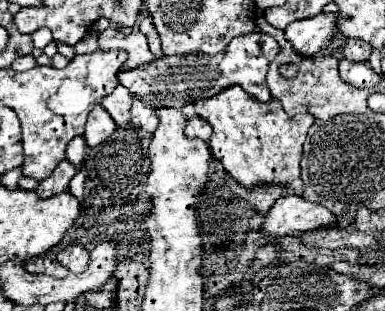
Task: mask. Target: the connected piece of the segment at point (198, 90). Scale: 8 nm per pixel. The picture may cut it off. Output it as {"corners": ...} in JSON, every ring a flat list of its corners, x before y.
{"corners":[[250,33,238,35,230,41,230,45,218,55,178,55,178,57,160,57,142,67,120,71,118,81,124,85,136,99,144,105,158,109,158,107,184,107,188,103,196,103,198,99,208,99,224,91,226,87,240,85,250,97,260,99,260,103,268,103,270,91,266,84,268,63,280,53,280,45,264,33]]}

